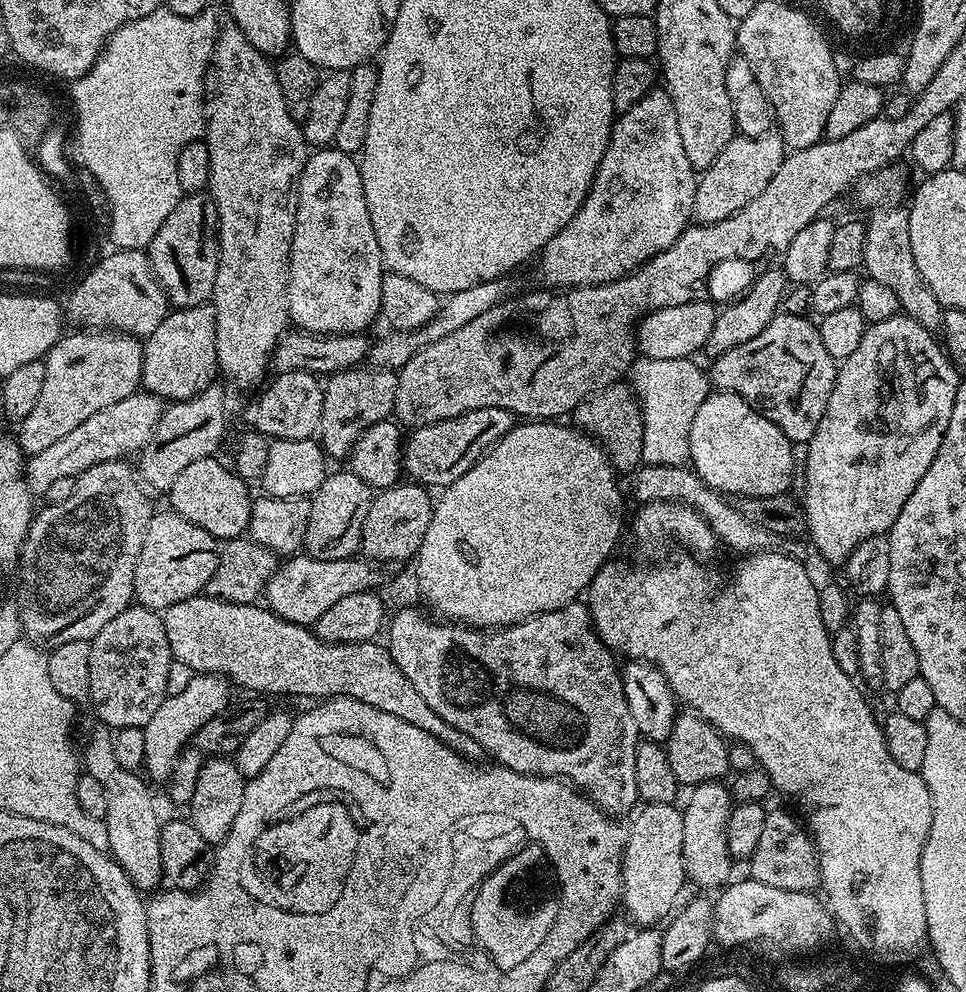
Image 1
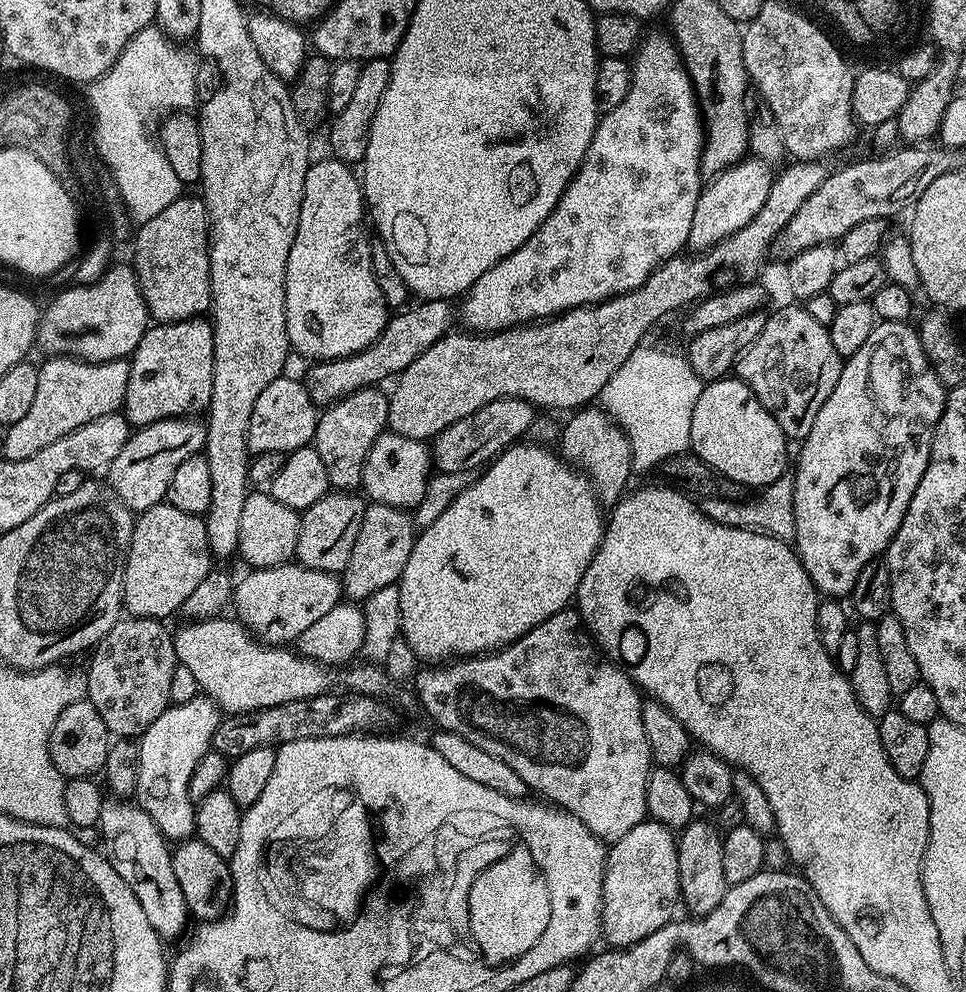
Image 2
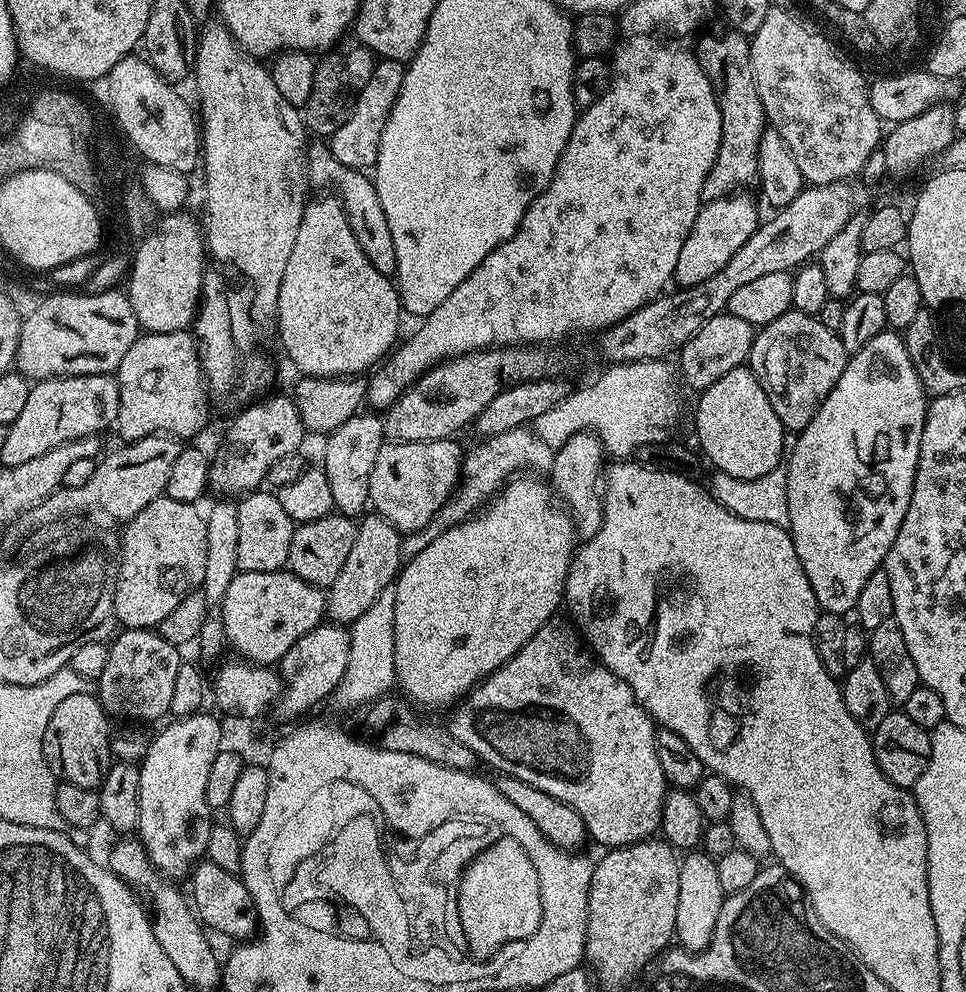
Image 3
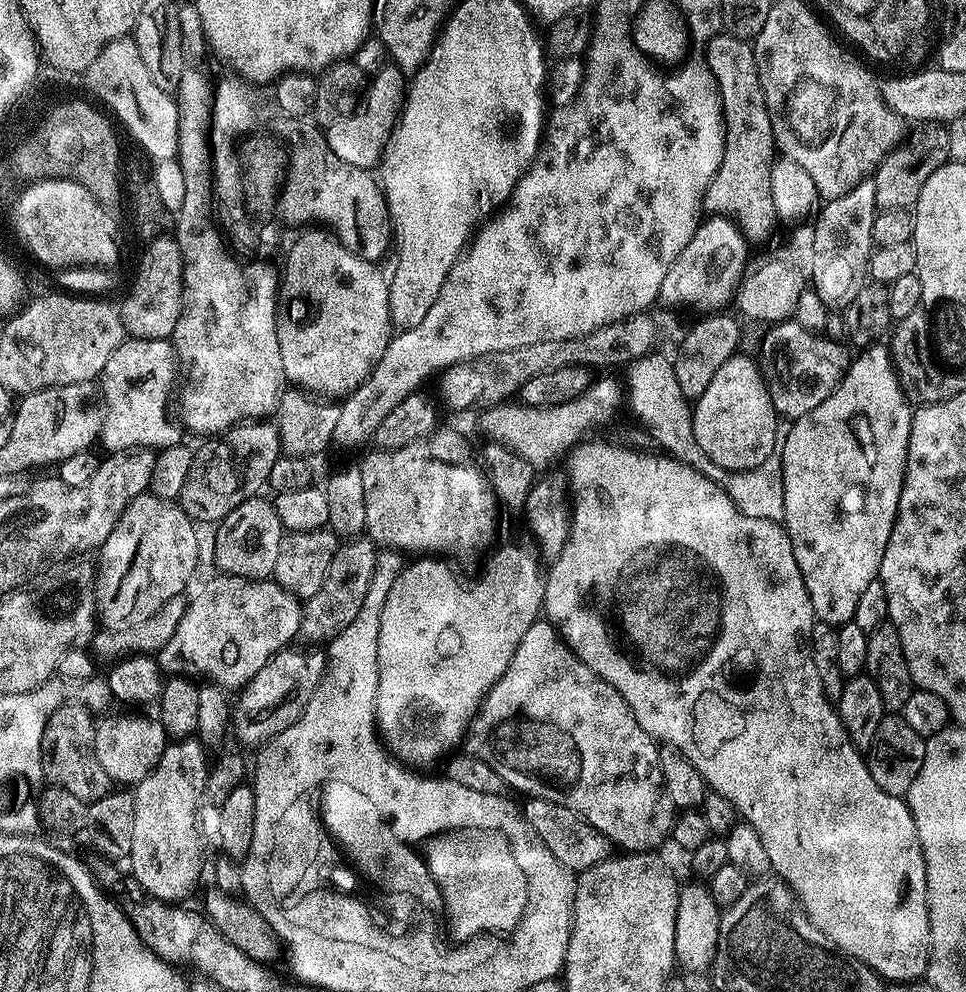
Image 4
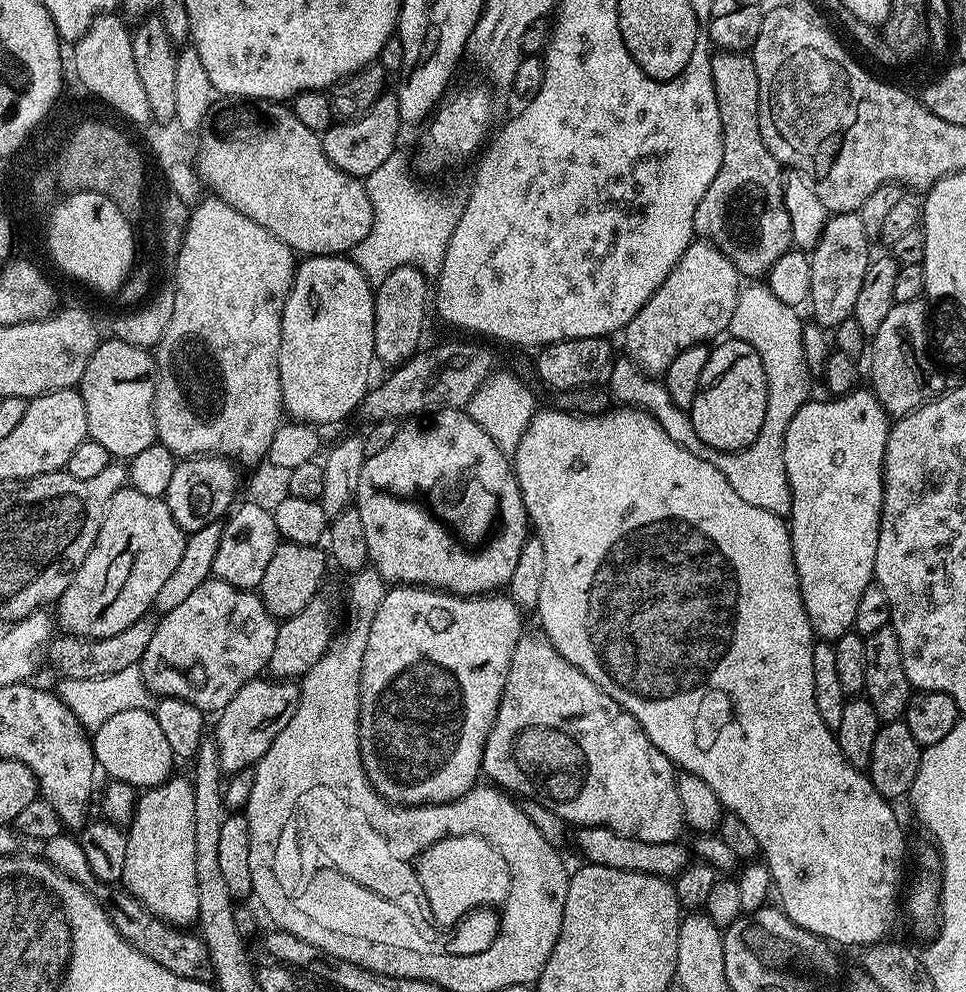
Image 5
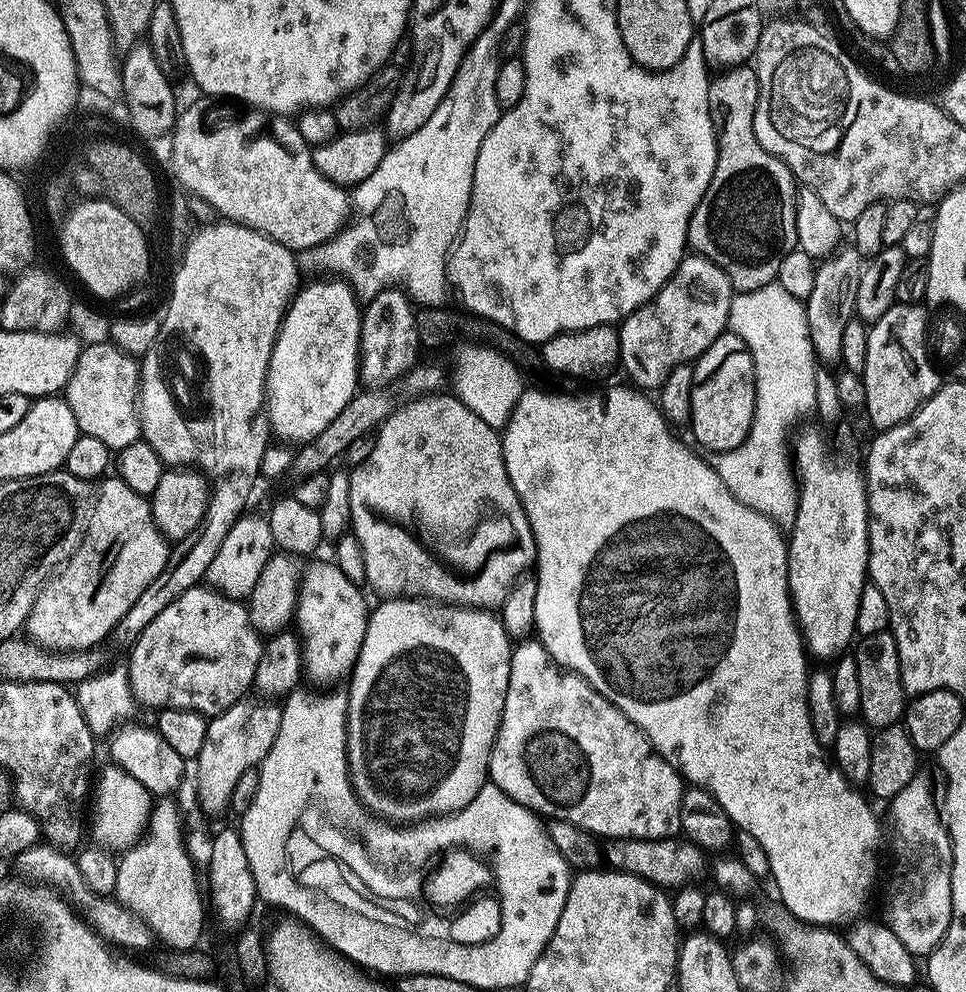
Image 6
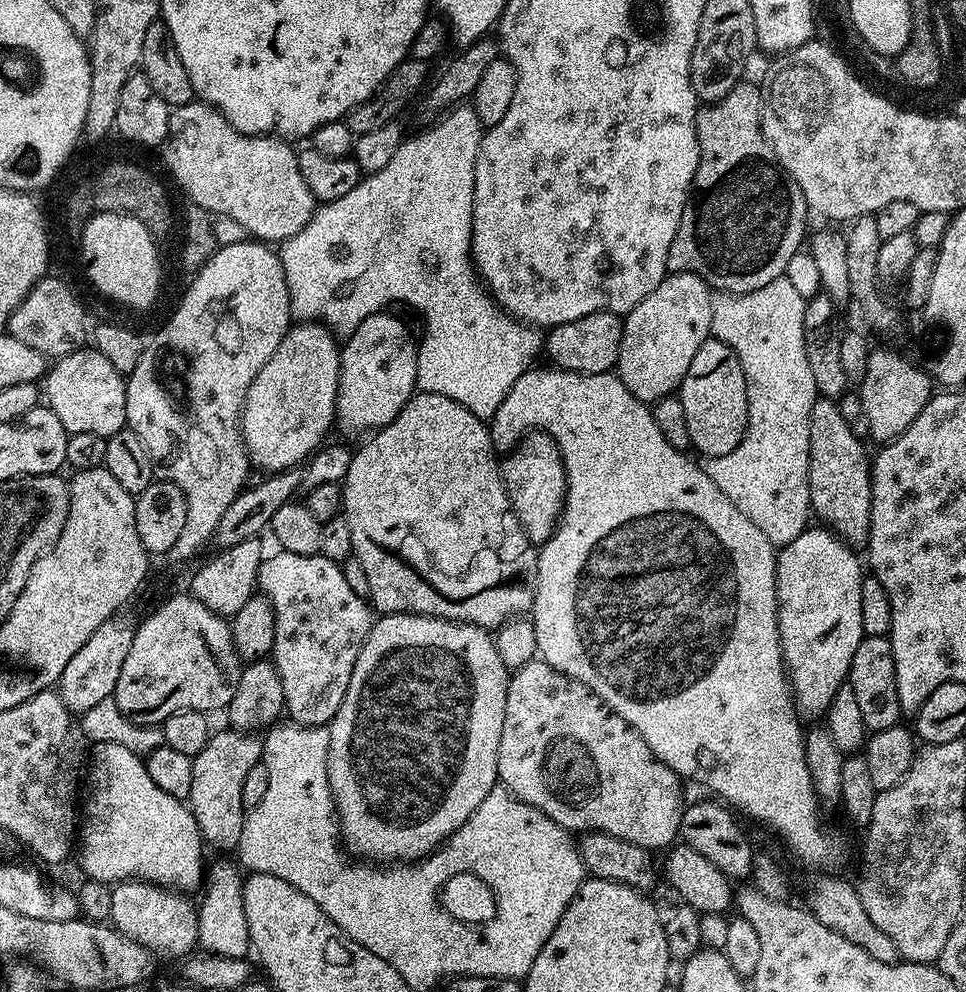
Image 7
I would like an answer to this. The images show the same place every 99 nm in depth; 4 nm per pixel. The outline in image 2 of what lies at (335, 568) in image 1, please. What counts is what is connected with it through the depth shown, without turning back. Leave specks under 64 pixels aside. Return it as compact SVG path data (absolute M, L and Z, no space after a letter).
M299 562L252 568L234 588L235 615L240 623L264 643L277 646L299 641L302 630L314 626L322 614L332 610L341 600L342 580L337 573L314 570Z

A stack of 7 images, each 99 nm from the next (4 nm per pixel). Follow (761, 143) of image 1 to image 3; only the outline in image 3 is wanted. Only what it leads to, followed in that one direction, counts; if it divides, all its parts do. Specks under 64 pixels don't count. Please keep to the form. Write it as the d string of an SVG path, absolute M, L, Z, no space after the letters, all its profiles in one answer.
M729 194L719 196L716 200L707 201L701 207L698 218L694 218L694 226L690 226L690 234L686 234L686 242L682 242L682 250L678 254L678 266L674 277L680 288L693 288L698 282L706 282L706 278L714 278L734 258L738 250L754 234L761 223L762 216L756 213L756 204L748 194Z

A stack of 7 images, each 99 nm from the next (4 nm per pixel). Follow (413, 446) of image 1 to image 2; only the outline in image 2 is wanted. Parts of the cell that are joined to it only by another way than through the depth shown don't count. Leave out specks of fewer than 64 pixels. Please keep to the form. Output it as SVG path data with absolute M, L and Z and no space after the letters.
M498 398L494 402L486 402L486 406L474 410L474 414L466 414L466 418L454 422L434 437L430 444L431 463L441 472L483 469L504 449L531 433L533 417L532 404L522 398Z

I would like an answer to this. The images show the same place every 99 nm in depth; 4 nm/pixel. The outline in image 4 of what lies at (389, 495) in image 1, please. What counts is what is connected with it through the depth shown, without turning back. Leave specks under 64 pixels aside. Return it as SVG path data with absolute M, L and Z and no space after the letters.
M357 538L353 541L339 545L330 562L330 570L326 570L326 582L322 582L318 594L309 600L303 601L300 613L299 639L309 640L309 645L327 645L358 615L362 601L366 598L366 589L370 586L370 574L374 574L376 559L378 557L377 545L367 538Z

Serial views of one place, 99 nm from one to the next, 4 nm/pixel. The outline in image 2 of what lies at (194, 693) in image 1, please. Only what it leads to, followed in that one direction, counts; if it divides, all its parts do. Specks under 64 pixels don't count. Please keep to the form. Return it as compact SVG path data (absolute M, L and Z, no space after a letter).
M205 694L188 702L172 704L139 737L140 765L138 766L135 799L140 808L154 818L154 826L169 841L187 840L196 831L196 804L191 796L192 776L202 756L211 749L214 730L218 730L222 710Z

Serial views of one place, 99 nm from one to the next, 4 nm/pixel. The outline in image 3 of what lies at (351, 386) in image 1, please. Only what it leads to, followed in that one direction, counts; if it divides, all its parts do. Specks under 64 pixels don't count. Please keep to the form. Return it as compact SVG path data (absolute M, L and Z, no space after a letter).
M364 410L342 422L342 426L338 426L333 432L327 433L325 440L328 441L324 444L322 467L326 474L326 482L330 482L332 507L342 516L363 517L370 504L370 470L374 470L374 458L386 443L384 421L379 415Z

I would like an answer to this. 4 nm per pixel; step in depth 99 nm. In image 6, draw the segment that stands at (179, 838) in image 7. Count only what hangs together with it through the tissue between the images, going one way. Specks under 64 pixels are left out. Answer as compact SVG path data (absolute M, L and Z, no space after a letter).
M112 762L97 773L92 788L88 814L90 836L99 847L110 852L125 852L138 844L150 824L154 800L152 795L118 764Z

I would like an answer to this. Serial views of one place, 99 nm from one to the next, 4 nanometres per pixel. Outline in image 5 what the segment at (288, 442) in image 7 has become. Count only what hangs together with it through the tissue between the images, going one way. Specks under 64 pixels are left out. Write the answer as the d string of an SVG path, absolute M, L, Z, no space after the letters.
M344 254L309 256L301 259L292 279L292 289L284 303L282 334L278 354L278 374L282 386L284 412L293 421L321 426L336 424L355 413L370 387L368 371L376 360L374 350L374 284L356 265L355 259Z

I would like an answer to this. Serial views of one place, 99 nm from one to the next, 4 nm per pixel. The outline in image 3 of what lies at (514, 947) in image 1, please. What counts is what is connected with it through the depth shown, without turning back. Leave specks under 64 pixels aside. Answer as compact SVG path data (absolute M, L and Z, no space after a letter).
M503 836L495 840L468 863L454 888L454 916L456 920L460 919L463 943L466 948L468 943L467 951L474 960L495 957L503 944L517 944L538 930L542 916L538 874L534 874L526 850L522 850L514 838Z

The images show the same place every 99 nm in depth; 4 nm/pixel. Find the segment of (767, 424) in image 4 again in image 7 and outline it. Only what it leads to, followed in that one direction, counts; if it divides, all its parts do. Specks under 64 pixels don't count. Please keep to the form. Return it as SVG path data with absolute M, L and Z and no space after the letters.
M709 338L698 346L686 378L678 389L682 406L686 410L686 426L690 426L692 448L701 452L701 457L730 454L742 442L748 428L748 395L746 374L738 354L726 342Z

